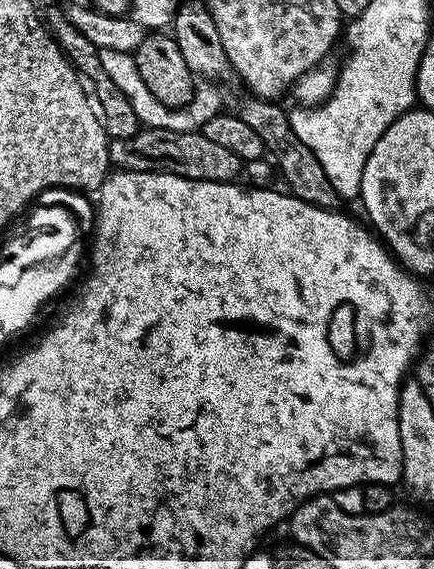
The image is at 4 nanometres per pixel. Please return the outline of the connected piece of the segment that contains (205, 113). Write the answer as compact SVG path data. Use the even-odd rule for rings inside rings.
M98 50L97 55L99 56L99 64L103 64L107 76L111 76L115 88L119 88L119 92L123 92L123 96L127 96L127 100L131 102L131 108L135 110L135 116L142 127L150 130L174 130L175 132L200 131L204 122L211 120L216 114L222 113L221 94L213 87L216 85L212 81L202 81L194 89L193 98L187 105L174 108L155 100L155 96L151 96L147 84L143 84L139 72L135 68L135 60L130 51Z

